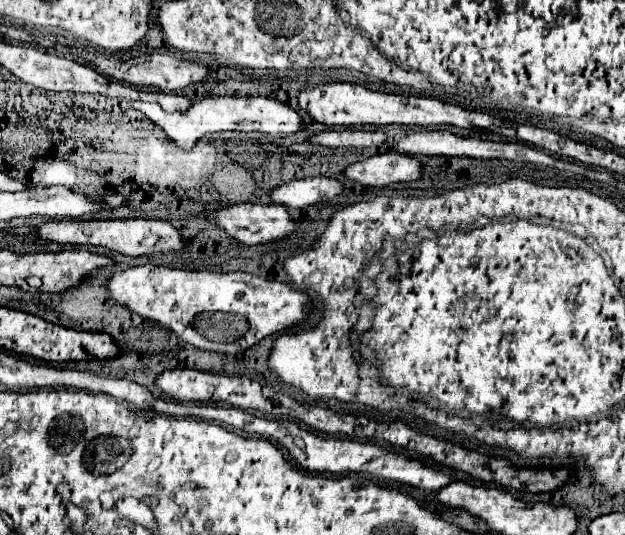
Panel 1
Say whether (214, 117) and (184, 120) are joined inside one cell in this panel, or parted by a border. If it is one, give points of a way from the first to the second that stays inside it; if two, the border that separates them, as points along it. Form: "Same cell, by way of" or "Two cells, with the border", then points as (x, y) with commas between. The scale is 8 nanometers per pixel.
Same cell, by way of (199, 112)

